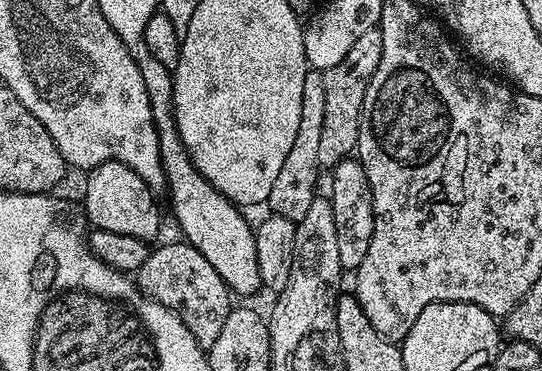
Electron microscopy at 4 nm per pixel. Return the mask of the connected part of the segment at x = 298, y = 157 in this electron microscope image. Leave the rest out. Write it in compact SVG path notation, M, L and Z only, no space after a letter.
M310 68L303 80L303 109L299 115L299 132L295 132L295 141L287 160L283 160L283 169L279 172L275 184L271 184L271 196L268 209L284 218L300 220L307 216L307 208L319 197L317 173L322 169L319 164L319 143L323 133L323 115L327 109L327 88L325 76L320 70Z

